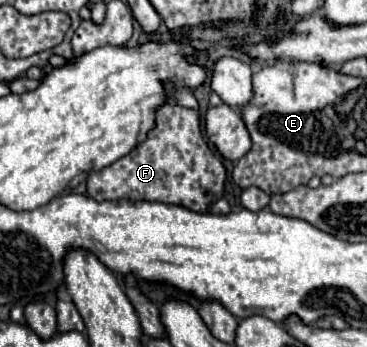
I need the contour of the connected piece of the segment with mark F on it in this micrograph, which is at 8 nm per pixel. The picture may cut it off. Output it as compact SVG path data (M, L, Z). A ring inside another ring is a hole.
M169 103L167 107L159 109L157 127L151 131L145 143L135 147L129 155L121 157L113 165L101 171L91 171L87 179L87 193L95 201L159 201L207 213L225 193L225 167L203 139L199 113Z

